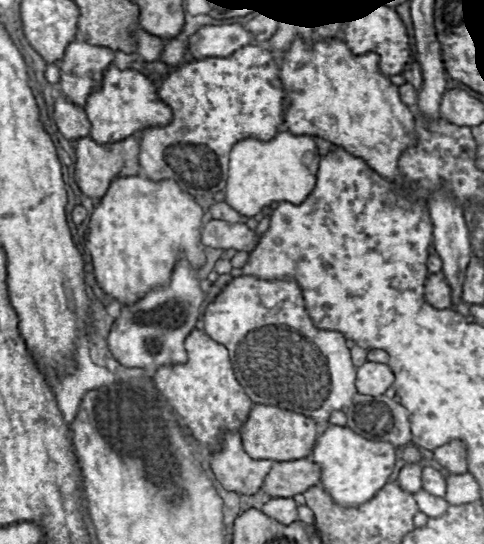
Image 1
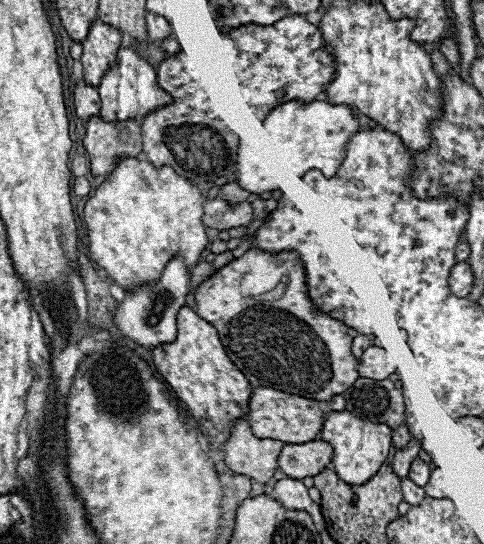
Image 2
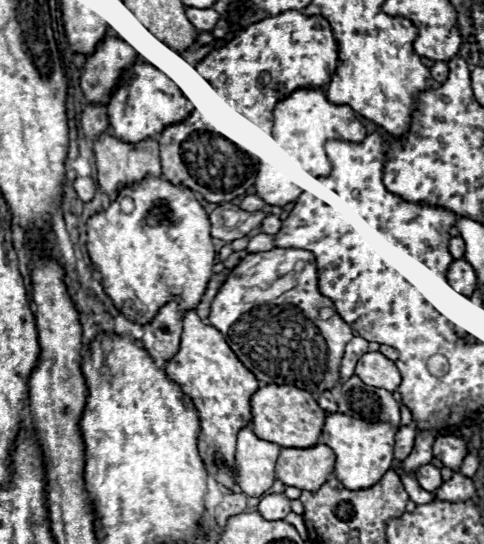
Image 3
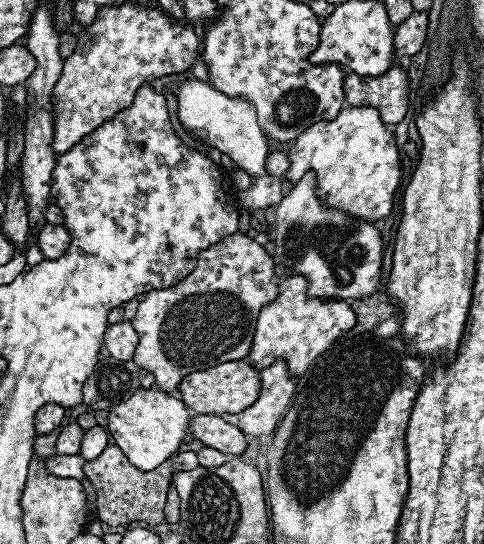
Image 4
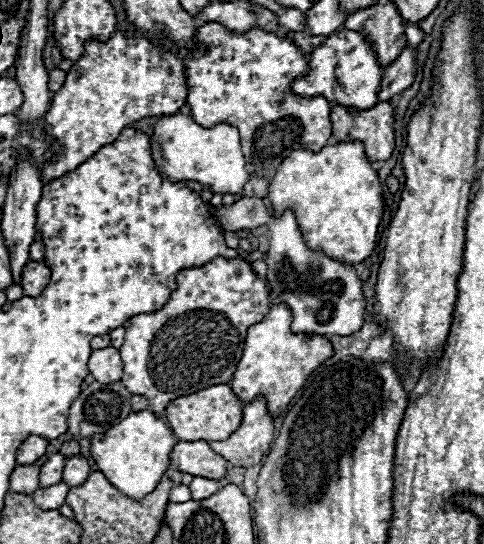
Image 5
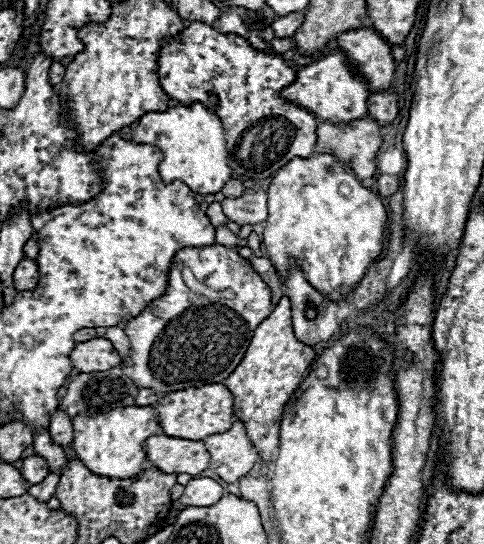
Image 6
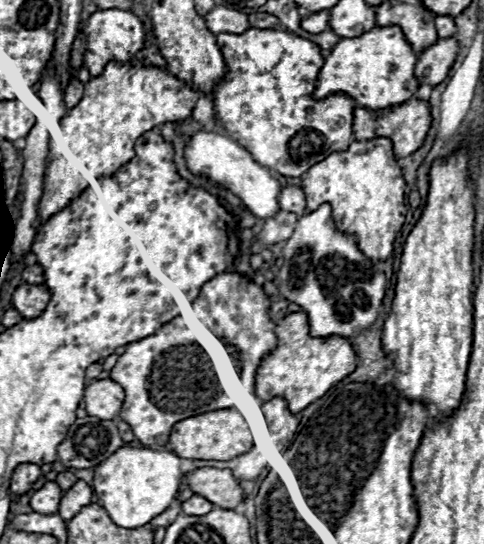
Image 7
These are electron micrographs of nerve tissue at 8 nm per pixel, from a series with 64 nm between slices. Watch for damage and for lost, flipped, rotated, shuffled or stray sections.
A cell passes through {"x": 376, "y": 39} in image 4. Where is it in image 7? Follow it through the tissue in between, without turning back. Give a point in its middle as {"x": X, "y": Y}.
{"x": 376, "y": 68}

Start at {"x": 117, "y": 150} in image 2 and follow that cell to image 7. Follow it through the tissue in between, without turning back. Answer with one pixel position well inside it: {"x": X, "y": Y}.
{"x": 408, "y": 125}

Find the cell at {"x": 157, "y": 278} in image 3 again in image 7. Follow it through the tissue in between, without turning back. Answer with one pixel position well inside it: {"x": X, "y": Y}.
{"x": 366, "y": 190}

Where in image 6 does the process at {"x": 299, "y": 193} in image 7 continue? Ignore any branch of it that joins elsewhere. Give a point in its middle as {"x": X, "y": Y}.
{"x": 234, "y": 189}

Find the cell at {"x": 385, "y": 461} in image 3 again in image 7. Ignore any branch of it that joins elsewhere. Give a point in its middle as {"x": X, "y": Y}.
{"x": 136, "y": 486}

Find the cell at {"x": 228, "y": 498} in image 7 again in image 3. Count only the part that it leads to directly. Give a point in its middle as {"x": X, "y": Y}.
{"x": 306, "y": 470}

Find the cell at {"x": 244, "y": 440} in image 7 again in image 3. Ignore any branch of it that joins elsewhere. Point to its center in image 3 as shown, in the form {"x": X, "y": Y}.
{"x": 288, "y": 417}

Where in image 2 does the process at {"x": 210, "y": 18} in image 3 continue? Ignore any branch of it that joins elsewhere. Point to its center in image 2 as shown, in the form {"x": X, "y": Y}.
{"x": 156, "y": 27}

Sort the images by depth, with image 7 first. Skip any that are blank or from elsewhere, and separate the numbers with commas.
7, 4, 5, 1, 2, 6, 3

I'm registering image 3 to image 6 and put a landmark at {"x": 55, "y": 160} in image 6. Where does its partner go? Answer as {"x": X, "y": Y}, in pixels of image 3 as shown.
{"x": 436, "y": 155}

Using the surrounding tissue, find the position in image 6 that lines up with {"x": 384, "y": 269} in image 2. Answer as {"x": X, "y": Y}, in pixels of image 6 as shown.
{"x": 113, "y": 273}

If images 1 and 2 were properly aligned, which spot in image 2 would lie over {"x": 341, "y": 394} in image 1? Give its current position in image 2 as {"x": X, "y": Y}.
{"x": 341, "y": 381}

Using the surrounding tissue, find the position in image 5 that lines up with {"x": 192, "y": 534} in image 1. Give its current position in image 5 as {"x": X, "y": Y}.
{"x": 293, "y": 509}

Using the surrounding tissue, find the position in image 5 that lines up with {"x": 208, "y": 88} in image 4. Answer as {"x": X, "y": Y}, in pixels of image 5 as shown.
{"x": 195, "y": 124}

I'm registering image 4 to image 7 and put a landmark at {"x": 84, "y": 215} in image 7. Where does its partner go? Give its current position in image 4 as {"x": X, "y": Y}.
{"x": 94, "y": 161}

